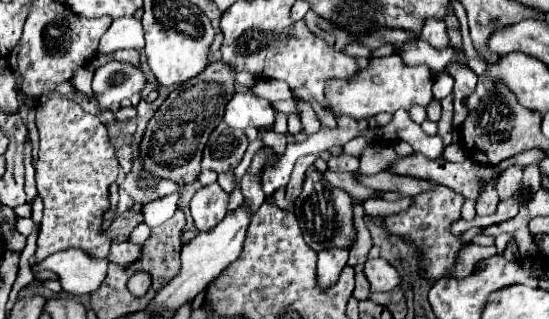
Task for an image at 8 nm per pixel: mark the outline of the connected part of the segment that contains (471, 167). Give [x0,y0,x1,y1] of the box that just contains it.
[389,153,499,201]

